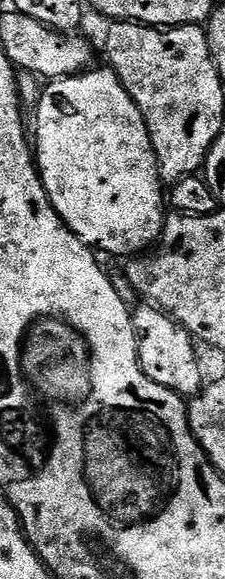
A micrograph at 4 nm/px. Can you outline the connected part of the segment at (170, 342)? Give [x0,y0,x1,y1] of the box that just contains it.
[132,304,203,396]

